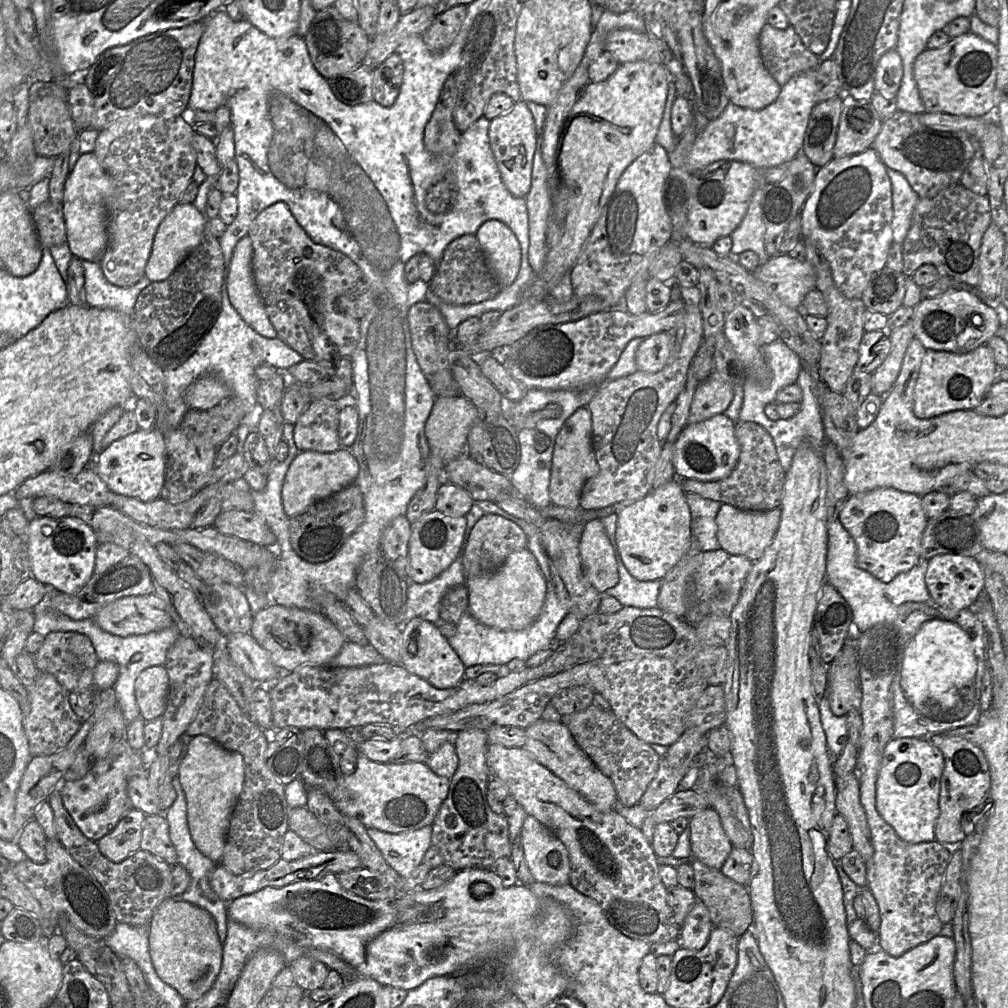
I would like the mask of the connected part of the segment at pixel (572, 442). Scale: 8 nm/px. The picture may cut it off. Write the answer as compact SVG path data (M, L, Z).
M584 406L566 419L556 436L549 484L551 503L566 508L580 508L583 485L598 472L599 467L592 447L591 413L587 406Z

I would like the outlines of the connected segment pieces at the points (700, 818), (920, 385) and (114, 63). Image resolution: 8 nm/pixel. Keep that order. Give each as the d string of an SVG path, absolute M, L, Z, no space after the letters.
M712 807L702 810L690 819L689 828L693 859L720 870L733 845L723 829L717 811Z
M987 344L968 353L926 350L913 392L913 413L919 419L957 410L973 410L997 380L999 368Z
M197 21L105 50L89 68L84 80L94 101L90 128L100 131L123 117L188 116L195 56L205 26L205 21Z

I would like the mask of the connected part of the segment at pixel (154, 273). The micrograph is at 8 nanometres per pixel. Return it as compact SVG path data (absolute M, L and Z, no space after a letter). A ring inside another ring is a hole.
M178 203L160 223L152 245L151 254L145 266L145 276L151 281L162 281L179 266L186 256L198 246L208 218L192 203Z

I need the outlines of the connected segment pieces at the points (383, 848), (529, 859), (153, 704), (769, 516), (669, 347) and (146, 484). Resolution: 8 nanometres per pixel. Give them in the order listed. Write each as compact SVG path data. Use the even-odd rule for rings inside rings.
M432 826L390 833L377 828L366 828L387 864L402 878L407 878L423 861L431 845Z
M527 815L521 829L527 866L536 882L569 883L570 860L563 842L535 817Z
M164 665L149 667L138 675L135 681L136 703L145 722L163 715L168 689L169 679Z
M721 504L716 516L717 539L726 552L746 557L752 562L762 557L771 544L781 519L780 507L767 511L746 511L730 504Z
M673 332L656 333L642 340L635 356L638 371L655 373L670 363L676 340Z
M156 427L138 429L104 448L96 457L96 472L111 491L148 502L159 498L166 468L163 433Z

